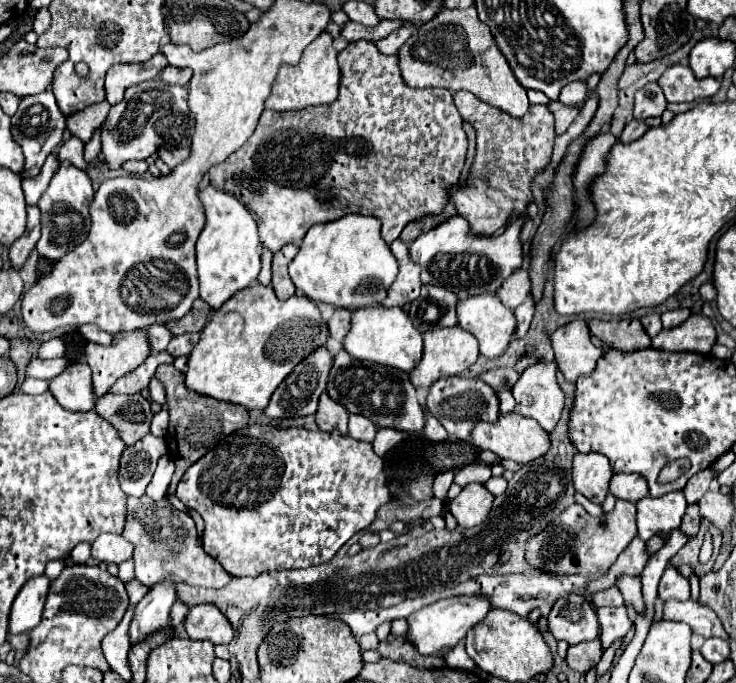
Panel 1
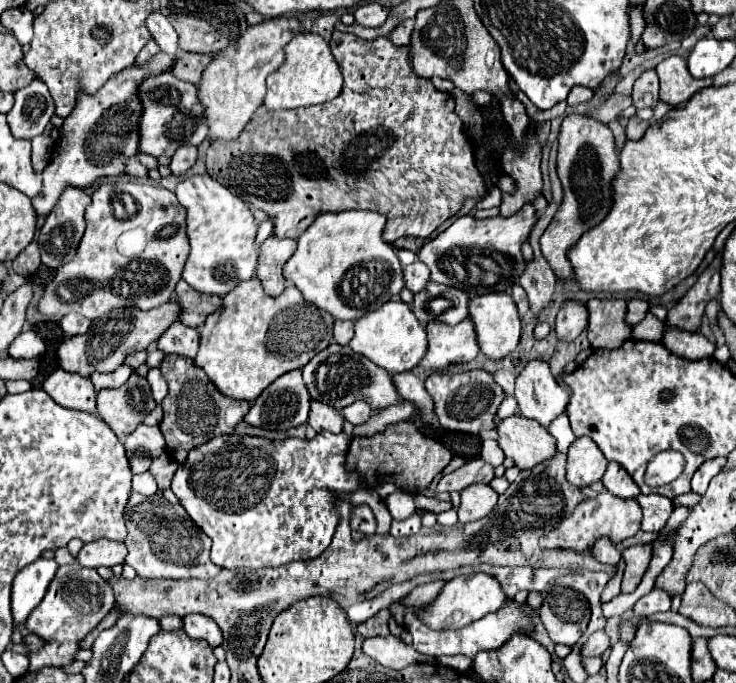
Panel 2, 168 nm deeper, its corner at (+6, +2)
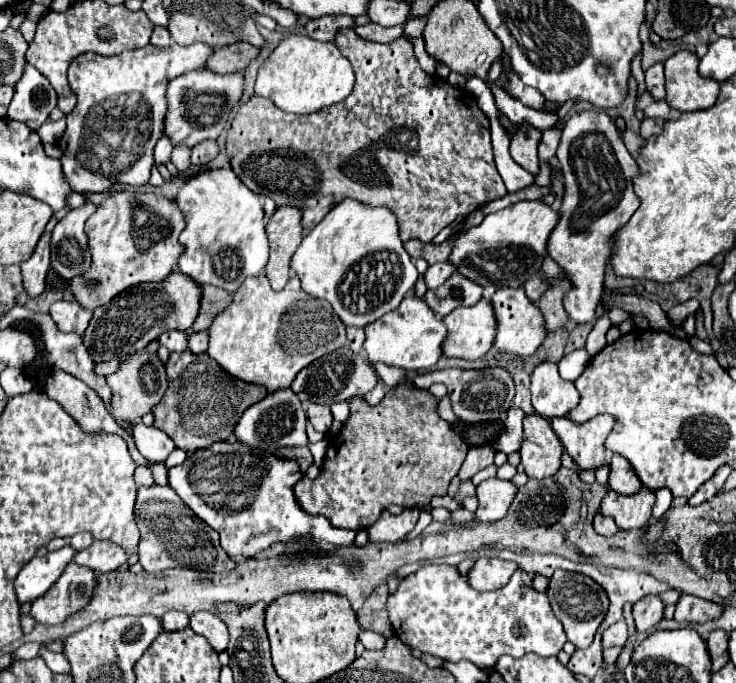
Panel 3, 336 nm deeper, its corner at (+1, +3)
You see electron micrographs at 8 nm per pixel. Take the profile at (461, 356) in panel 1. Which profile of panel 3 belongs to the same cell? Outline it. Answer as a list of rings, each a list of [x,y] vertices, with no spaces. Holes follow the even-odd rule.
[[[478,301],[472,307],[458,307],[442,319],[448,337],[442,343],[444,357],[480,359],[494,343],[494,311],[490,301]]]

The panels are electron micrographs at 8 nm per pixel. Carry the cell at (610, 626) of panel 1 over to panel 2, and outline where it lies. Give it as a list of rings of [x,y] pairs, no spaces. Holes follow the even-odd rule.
[[[637,586],[637,590],[633,594],[619,594],[615,596],[613,600],[605,602],[603,604],[603,614],[605,616],[621,616],[625,610],[631,610],[631,606],[641,598],[645,596],[653,586]]]

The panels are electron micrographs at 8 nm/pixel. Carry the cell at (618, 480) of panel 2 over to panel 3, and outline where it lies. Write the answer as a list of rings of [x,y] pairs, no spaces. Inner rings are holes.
[[[614,455],[610,461],[610,479],[608,479],[610,489],[618,491],[620,495],[634,495],[642,489],[642,483],[634,469],[628,465],[628,461],[620,455]]]

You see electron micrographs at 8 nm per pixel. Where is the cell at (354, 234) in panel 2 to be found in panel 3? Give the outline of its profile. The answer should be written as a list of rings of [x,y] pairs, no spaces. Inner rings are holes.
[[[344,199],[336,205],[322,221],[316,225],[300,243],[298,251],[294,253],[290,267],[302,281],[302,289],[312,297],[326,299],[334,313],[344,321],[344,325],[358,325],[364,327],[386,313],[394,311],[404,295],[414,287],[418,279],[418,271],[404,251],[404,245],[398,237],[396,217],[386,207],[366,207],[354,199]]]

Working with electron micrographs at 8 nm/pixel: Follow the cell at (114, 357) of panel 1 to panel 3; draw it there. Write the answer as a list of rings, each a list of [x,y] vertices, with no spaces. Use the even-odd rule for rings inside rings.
[[[174,271],[164,283],[142,283],[120,293],[108,305],[94,311],[92,321],[82,337],[92,361],[106,363],[114,357],[126,357],[142,351],[164,331],[188,331],[200,309],[200,287],[180,271]]]

